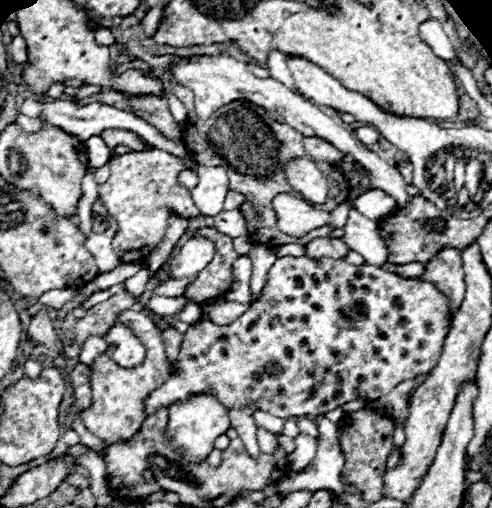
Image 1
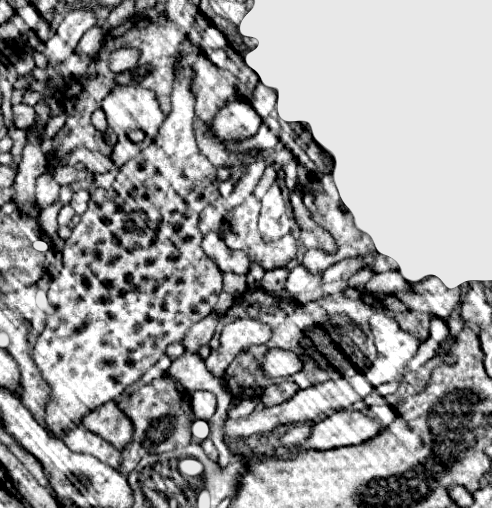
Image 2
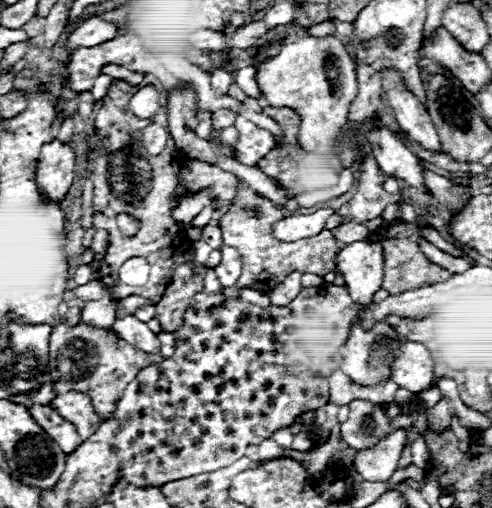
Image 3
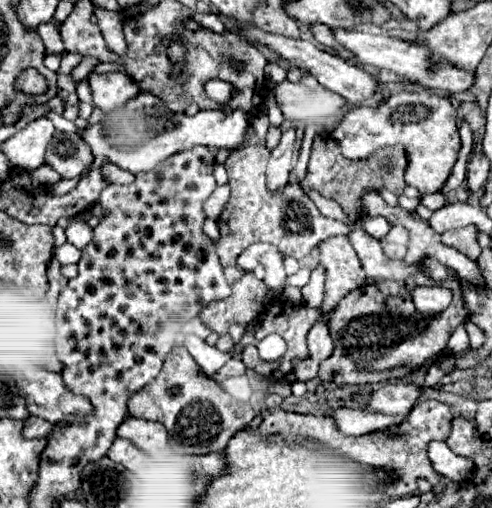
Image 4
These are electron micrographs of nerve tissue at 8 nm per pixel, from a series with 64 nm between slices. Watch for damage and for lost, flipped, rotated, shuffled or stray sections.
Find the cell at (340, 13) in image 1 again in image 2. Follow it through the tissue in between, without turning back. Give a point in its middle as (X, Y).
(438, 439)

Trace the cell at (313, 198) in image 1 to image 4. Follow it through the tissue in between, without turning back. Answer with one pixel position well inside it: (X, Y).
(320, 345)

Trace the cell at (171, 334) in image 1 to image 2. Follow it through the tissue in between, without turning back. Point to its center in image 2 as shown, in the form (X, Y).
(209, 148)

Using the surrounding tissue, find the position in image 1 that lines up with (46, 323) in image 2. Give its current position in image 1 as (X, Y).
(406, 378)

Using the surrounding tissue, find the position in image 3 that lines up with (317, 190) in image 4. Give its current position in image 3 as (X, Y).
(279, 190)

